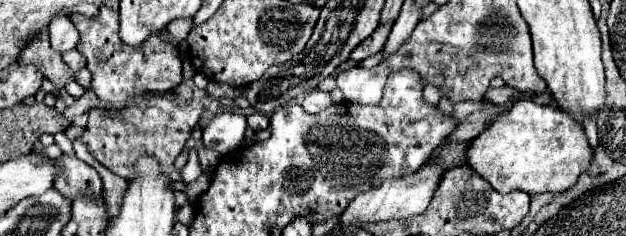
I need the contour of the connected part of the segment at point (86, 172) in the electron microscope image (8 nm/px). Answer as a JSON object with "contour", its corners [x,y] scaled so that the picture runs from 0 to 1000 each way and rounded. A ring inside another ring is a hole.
{"contour":[[[93,665],[89,674],[96,699],[96,750],[86,775],[86,801],[118,852],[125,826],[144,826],[157,835],[163,826],[163,767],[153,716],[141,708],[134,682],[121,665]]]}

